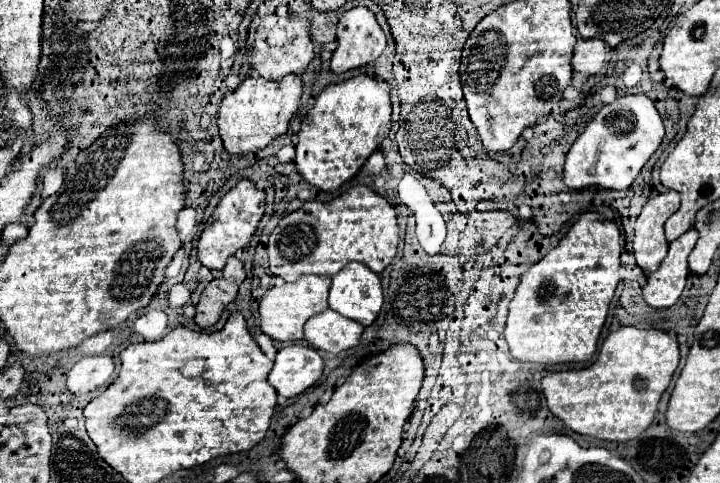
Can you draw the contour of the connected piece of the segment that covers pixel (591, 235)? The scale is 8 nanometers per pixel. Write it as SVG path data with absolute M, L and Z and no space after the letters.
M584 212L558 246L522 274L504 330L512 356L544 366L588 362L596 352L610 300L620 282L620 252L618 226L602 214Z

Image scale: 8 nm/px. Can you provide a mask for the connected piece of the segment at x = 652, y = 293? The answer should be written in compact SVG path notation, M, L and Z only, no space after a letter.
M694 228L688 230L684 236L680 236L678 240L670 242L668 256L664 258L660 268L648 276L648 282L642 288L644 300L652 308L670 308L678 302L686 278L690 274L688 254L696 246L696 242L698 242L698 230Z

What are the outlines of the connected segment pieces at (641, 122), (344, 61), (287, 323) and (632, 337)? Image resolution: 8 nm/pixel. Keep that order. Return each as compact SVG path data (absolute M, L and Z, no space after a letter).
M644 94L618 96L612 104L600 108L594 120L576 138L564 164L564 184L572 190L602 186L608 190L626 190L658 150L664 138L664 124L654 102Z
M366 6L344 12L338 22L336 42L338 48L332 56L332 72L336 74L372 64L386 48L384 30Z
M302 276L292 284L284 284L280 288L272 288L260 302L260 328L276 342L296 342L304 338L304 324L308 318L328 310L328 292L330 278L328 276Z
M622 326L608 334L604 340L598 360L584 370L566 370L566 372L550 372L542 378L542 390L548 400L550 412L560 418L568 428L578 434L594 436L600 440L612 442L628 442L642 434L654 420L658 410L658 402L662 392L668 388L674 370L680 362L678 340L662 330L638 330L634 326Z

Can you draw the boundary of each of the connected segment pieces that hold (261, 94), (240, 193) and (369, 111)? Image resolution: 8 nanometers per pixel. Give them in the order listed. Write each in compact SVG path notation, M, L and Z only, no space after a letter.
M260 74L248 76L234 92L226 94L218 110L220 138L228 154L248 154L266 148L276 136L288 132L290 118L296 114L302 98L302 78L292 74L280 82L270 82Z
M240 180L216 206L208 218L204 232L198 240L198 260L210 270L222 270L226 260L236 254L236 250L246 248L258 228L260 218L264 216L264 192L254 186L250 180Z
M366 74L328 86L302 120L296 144L296 166L302 178L322 192L338 190L376 152L392 128L390 84Z

